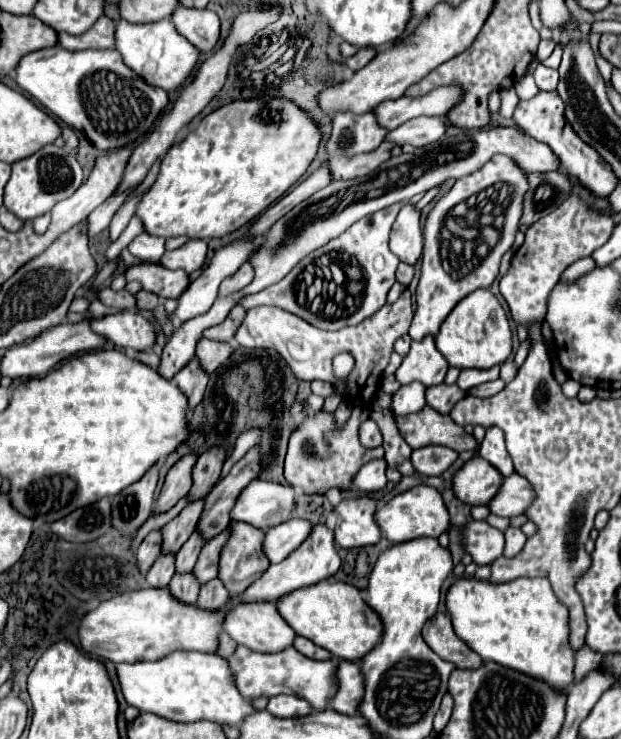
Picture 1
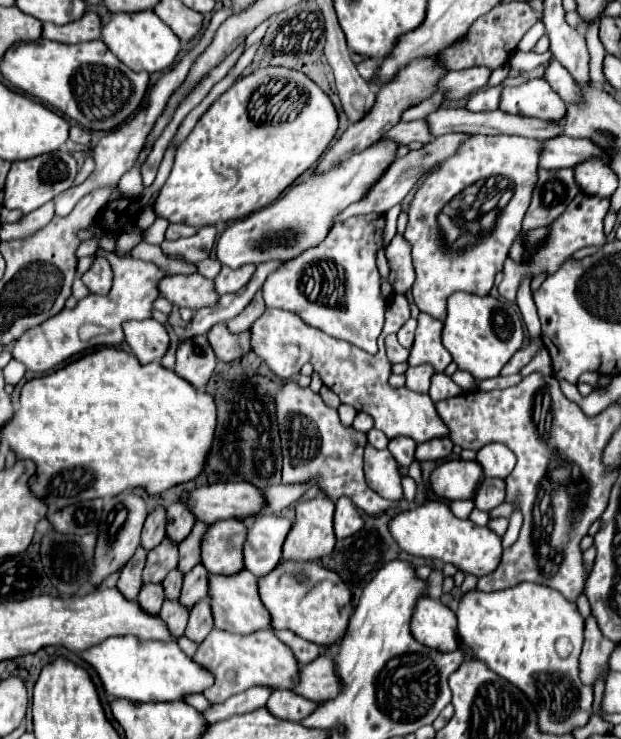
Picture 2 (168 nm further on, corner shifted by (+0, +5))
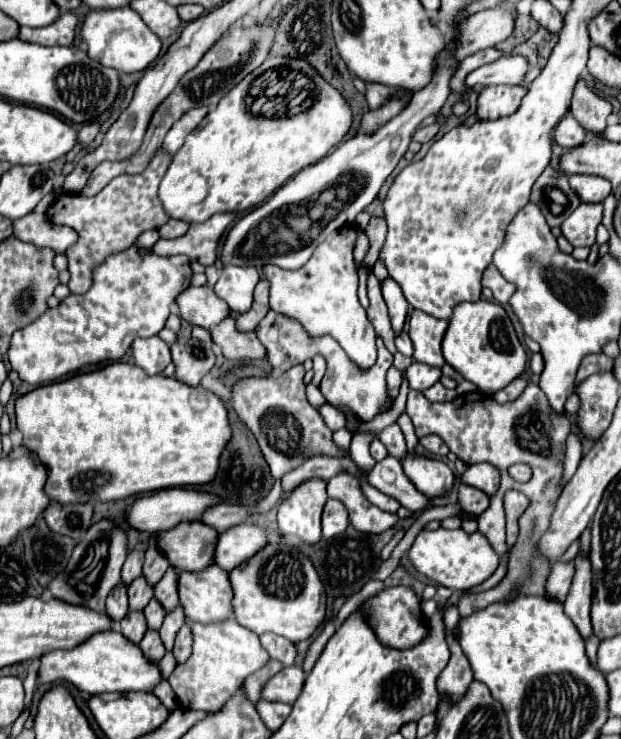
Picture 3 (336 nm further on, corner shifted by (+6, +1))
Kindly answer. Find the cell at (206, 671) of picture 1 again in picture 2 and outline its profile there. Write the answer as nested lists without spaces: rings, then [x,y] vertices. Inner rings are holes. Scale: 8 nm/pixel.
[[[131,635],[109,637],[97,647],[83,651],[81,659],[97,671],[107,695],[129,699],[135,703],[175,701],[187,693],[203,691],[213,681],[211,673],[199,667],[193,659],[189,659],[175,641],[139,641]]]

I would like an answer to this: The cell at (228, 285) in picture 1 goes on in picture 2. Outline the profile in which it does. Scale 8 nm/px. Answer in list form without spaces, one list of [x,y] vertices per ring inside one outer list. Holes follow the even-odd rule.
[[[243,265],[239,269],[223,267],[215,279],[215,289],[219,295],[237,293],[243,285],[247,285],[247,281],[253,277],[253,273],[255,273],[255,265]]]

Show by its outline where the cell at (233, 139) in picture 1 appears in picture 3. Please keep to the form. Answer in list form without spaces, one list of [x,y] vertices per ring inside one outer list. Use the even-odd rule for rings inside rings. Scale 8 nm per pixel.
[[[269,57],[205,115],[205,119],[187,135],[183,147],[173,155],[159,185],[163,209],[171,219],[187,223],[203,223],[215,213],[243,213],[253,209],[301,169],[323,159],[329,149],[345,137],[349,127],[351,109],[347,101],[323,81],[309,63],[289,57]]]

